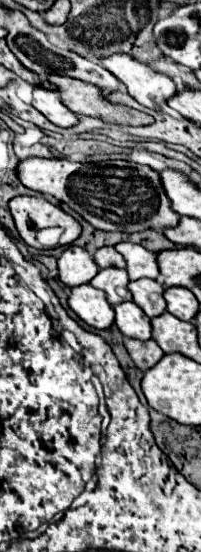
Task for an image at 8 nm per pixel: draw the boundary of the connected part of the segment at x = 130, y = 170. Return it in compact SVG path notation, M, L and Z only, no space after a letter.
M28 158L18 166L18 176L30 190L50 194L58 202L66 202L76 210L90 226L106 232L142 232L148 228L164 230L178 226L180 214L174 214L158 172L150 166L134 164L128 160L104 160L104 162L72 162L60 158Z

